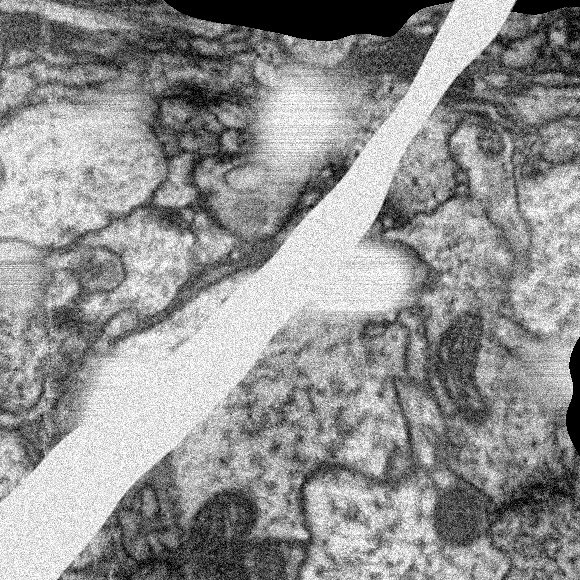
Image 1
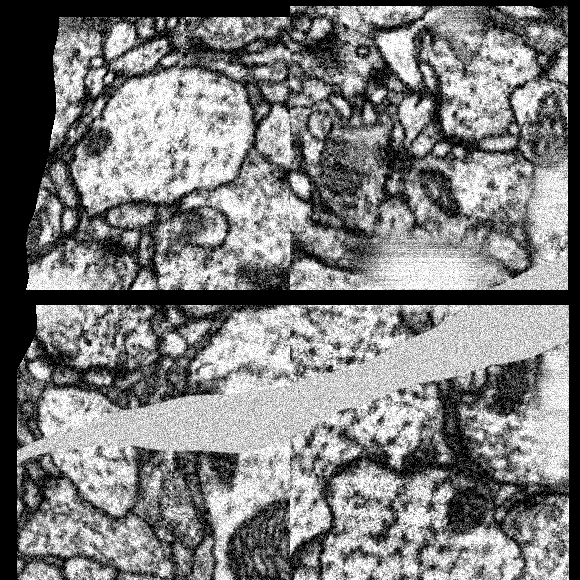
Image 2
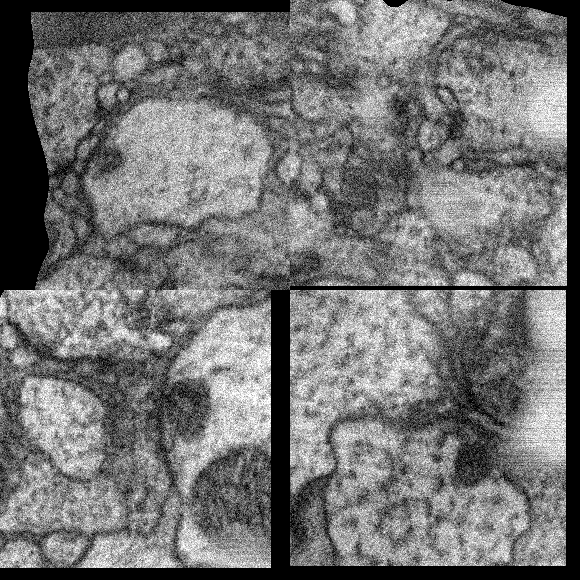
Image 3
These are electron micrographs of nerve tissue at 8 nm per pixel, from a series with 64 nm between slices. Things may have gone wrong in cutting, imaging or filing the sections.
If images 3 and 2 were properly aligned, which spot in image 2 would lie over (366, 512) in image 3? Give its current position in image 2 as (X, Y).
(359, 566)

